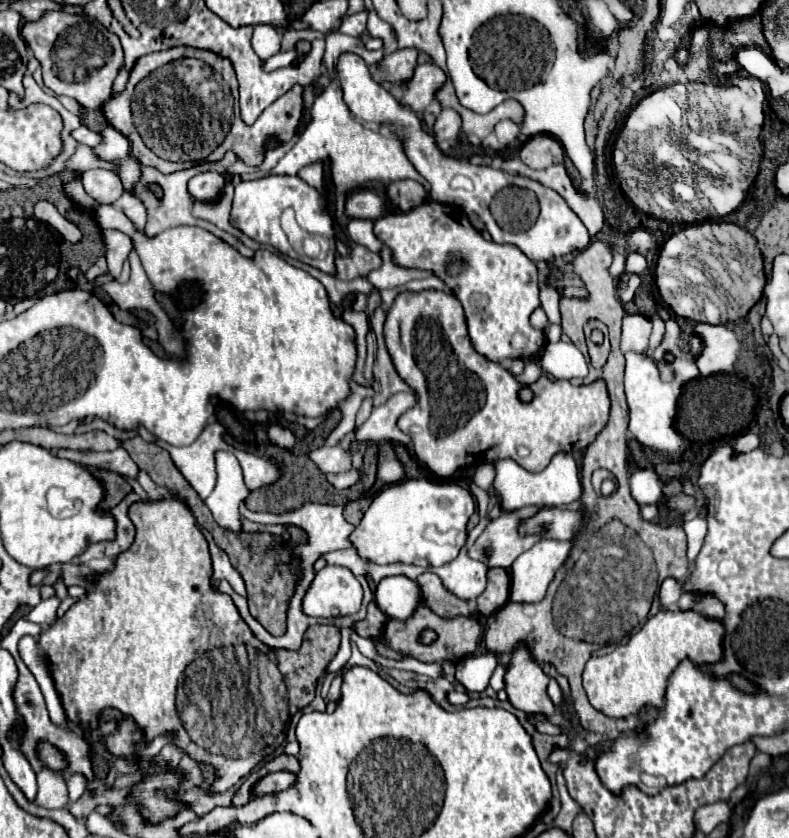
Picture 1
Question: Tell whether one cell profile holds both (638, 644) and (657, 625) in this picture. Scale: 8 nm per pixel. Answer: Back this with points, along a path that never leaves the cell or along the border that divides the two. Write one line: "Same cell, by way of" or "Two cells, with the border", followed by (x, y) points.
Same cell, by way of (645, 644)

